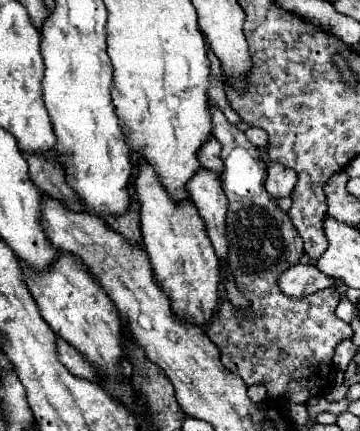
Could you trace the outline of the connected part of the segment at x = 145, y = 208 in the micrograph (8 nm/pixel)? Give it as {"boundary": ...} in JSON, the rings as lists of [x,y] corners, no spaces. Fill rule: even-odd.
{"boundary":[[[138,157],[138,175],[134,181],[136,197],[140,201],[142,241],[150,255],[156,279],[168,293],[176,313],[198,325],[208,325],[218,307],[220,261],[212,249],[212,243],[208,241],[208,235],[204,235],[204,221],[194,201],[174,199],[144,157]]]}

